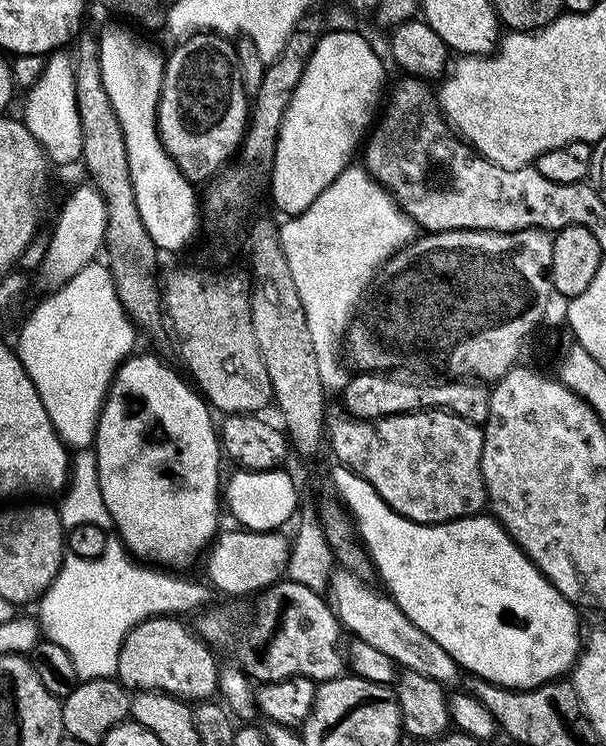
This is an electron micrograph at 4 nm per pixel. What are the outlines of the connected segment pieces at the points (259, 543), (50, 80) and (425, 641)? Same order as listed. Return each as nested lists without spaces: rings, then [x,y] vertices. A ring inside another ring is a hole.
[[[241,526],[233,527],[229,532],[221,531],[207,549],[207,583],[217,593],[225,592],[228,596],[244,596],[247,592],[256,594],[271,588],[288,571],[289,537],[284,537],[280,530],[253,532]]]
[[[58,50],[45,61],[39,79],[27,91],[22,119],[53,164],[76,163],[81,159],[83,140],[76,100],[74,62],[71,55]]]
[[[337,567],[333,571],[326,592],[330,597],[332,610],[341,625],[347,631],[349,628],[355,639],[370,642],[374,650],[382,650],[382,654],[389,656],[401,669],[421,672],[428,680],[436,680],[445,686],[452,686],[451,684],[462,676],[456,659],[446,654],[446,650],[442,650],[442,646],[438,646],[434,638],[418,630],[418,626],[414,626],[414,622],[406,618],[404,611],[392,601],[391,596],[383,591],[375,592],[368,583],[365,577],[356,576],[345,568]]]

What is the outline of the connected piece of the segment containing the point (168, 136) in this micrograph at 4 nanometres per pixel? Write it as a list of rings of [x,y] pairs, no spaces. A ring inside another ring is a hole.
[[[202,31],[183,37],[177,44],[164,62],[160,141],[185,178],[207,182],[229,163],[236,147],[241,147],[250,121],[250,99],[243,93],[235,43],[229,37]]]

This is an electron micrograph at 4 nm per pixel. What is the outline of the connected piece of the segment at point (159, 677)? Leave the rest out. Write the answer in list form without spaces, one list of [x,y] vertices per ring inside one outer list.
[[[172,614],[150,616],[126,634],[118,654],[116,676],[127,689],[165,692],[189,702],[210,700],[217,695],[222,671],[221,665],[216,665],[217,653],[180,620],[183,619]]]

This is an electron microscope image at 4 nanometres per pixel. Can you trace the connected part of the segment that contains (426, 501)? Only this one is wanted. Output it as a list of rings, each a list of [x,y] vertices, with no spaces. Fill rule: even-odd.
[[[425,410],[379,416],[376,420],[347,418],[327,425],[326,440],[341,465],[359,474],[400,516],[416,524],[447,524],[463,516],[478,516],[485,511],[488,491],[482,478],[484,429],[458,418],[453,412]]]

